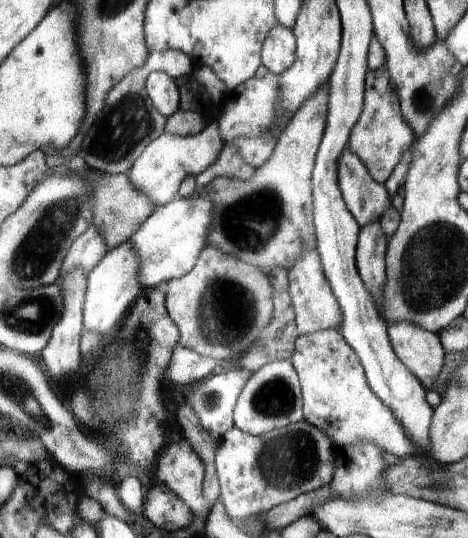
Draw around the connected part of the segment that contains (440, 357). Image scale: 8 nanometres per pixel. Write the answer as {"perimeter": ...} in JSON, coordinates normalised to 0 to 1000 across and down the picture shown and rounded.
{"perimeter":[[[876,600],[829,606],[827,617],[846,662],[910,725],[923,723],[947,691],[953,669],[953,649],[936,621]]]}

